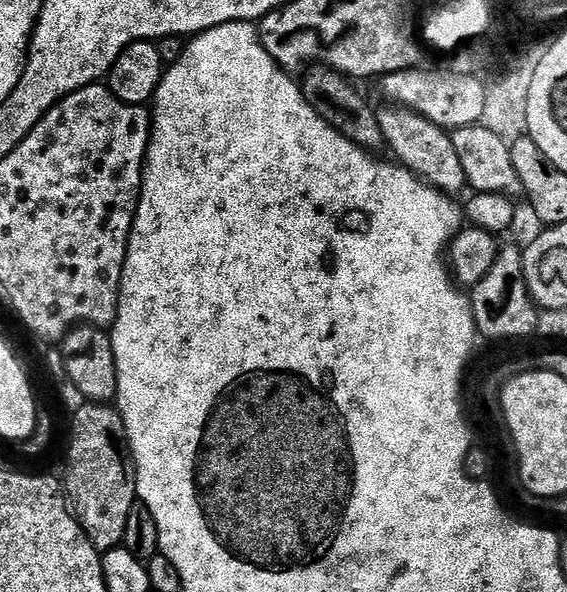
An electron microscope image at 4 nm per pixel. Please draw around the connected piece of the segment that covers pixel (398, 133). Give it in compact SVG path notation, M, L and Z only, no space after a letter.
M388 105L384 108L384 112L379 112L378 120L385 148L396 154L395 162L412 171L429 187L437 187L445 195L459 196L459 191L465 190L466 184L462 165L458 162L458 155L454 153L451 134L443 127L401 106Z

